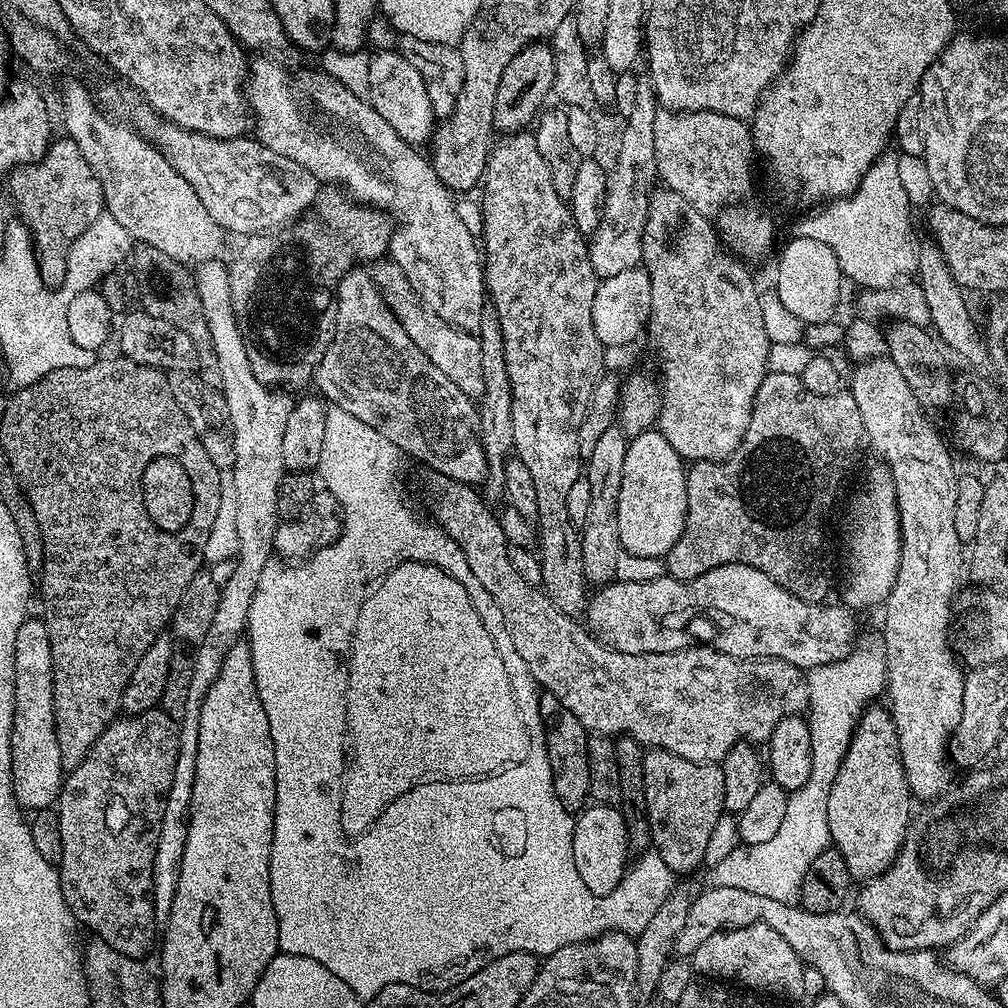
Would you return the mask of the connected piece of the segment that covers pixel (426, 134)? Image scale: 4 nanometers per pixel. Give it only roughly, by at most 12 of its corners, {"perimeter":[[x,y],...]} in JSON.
{"perimeter":[[396,50],[368,62],[369,104],[400,137],[434,131],[422,76]]}

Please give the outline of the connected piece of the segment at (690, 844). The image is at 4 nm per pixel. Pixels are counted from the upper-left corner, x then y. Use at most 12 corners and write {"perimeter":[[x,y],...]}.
{"perimeter":[[644,753],[652,848],[704,864],[725,815],[720,764]]}

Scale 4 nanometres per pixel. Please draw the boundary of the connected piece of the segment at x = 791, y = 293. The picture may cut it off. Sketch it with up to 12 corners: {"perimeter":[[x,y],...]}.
{"perimeter":[[793,235],[776,296],[807,326],[827,324],[842,273],[830,246]]}

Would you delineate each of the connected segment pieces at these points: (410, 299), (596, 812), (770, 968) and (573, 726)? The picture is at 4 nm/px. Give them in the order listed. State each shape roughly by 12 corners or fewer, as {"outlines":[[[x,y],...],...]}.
{"outlines":[[[391,258],[370,275],[414,346],[462,390],[484,394],[480,341],[438,318]],[[619,807],[575,817],[574,866],[586,890],[610,896],[630,867]],[[765,924],[727,928],[691,956],[701,977],[798,999],[804,961]],[[540,693],[554,794],[567,812],[589,803],[589,732]]]}

